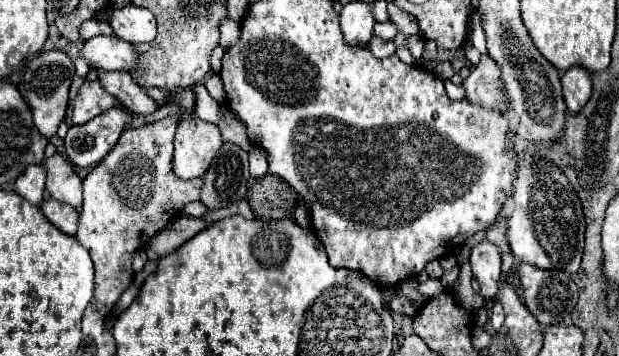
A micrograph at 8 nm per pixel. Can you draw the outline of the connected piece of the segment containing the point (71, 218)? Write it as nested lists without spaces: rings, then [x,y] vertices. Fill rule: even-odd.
[[[53,198],[41,202],[41,212],[47,216],[47,220],[51,224],[55,224],[61,232],[65,234],[75,234],[77,232],[77,220],[79,220],[79,214],[75,208],[63,204],[63,202],[57,202]]]

